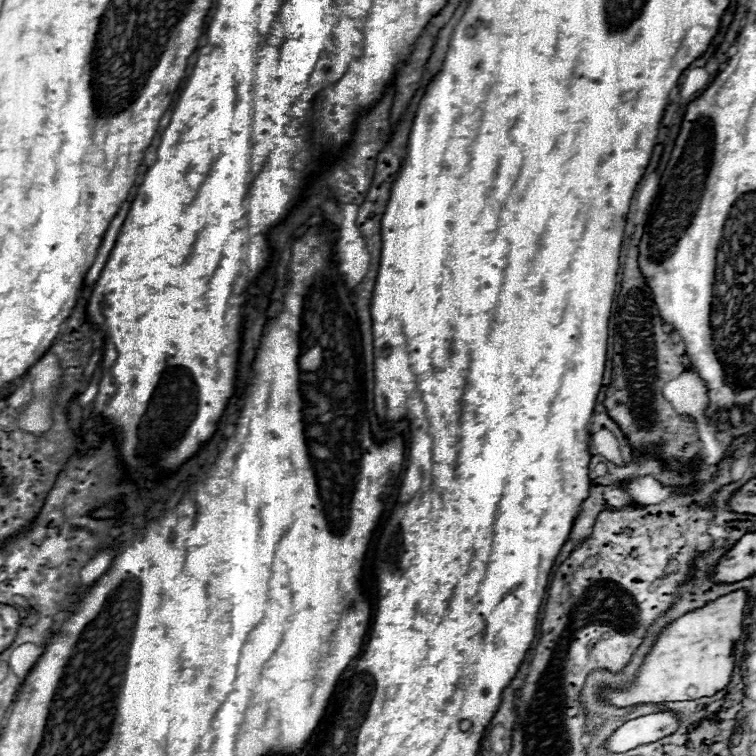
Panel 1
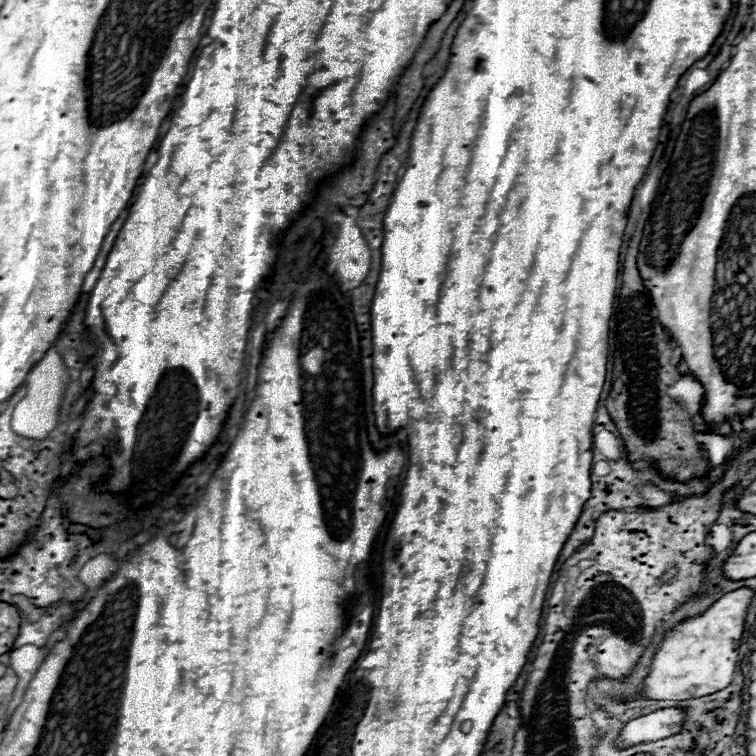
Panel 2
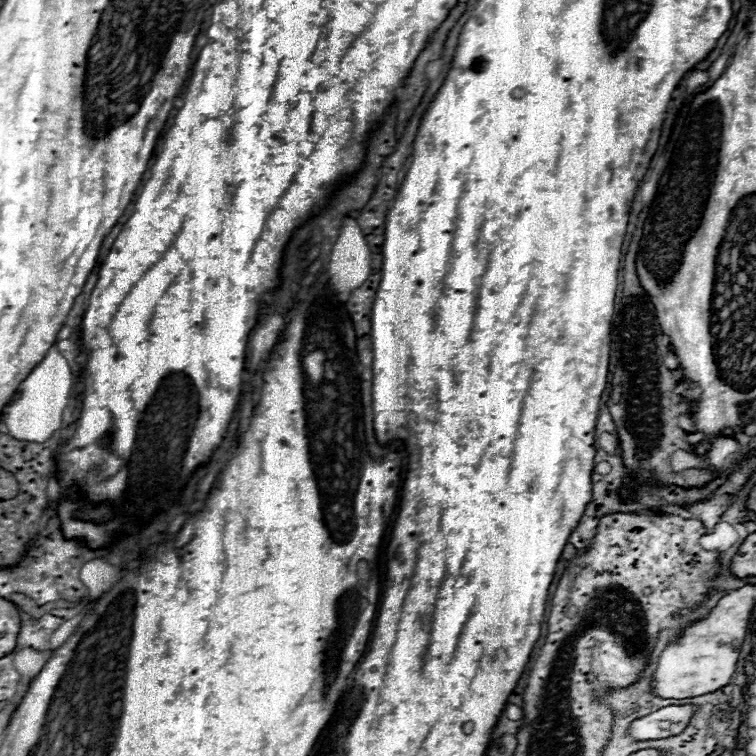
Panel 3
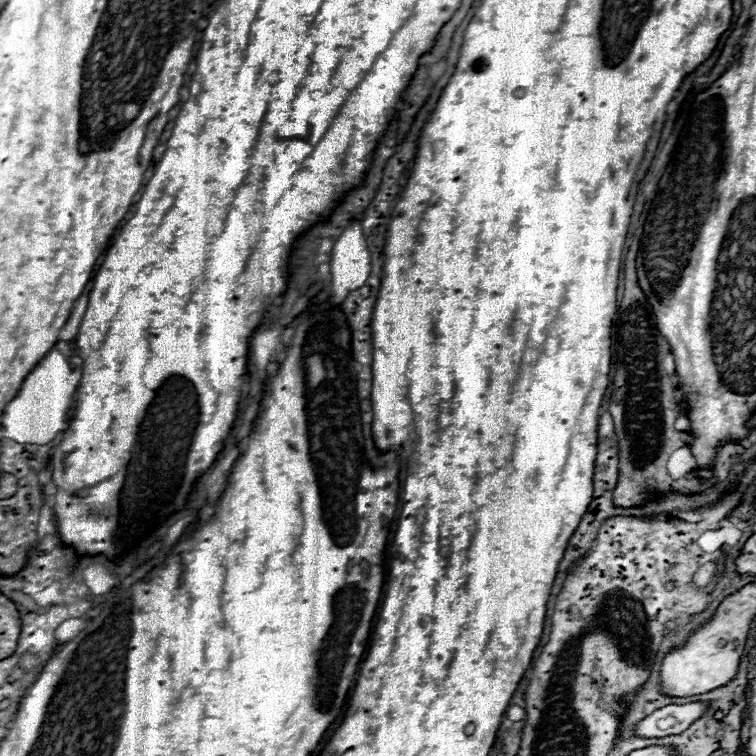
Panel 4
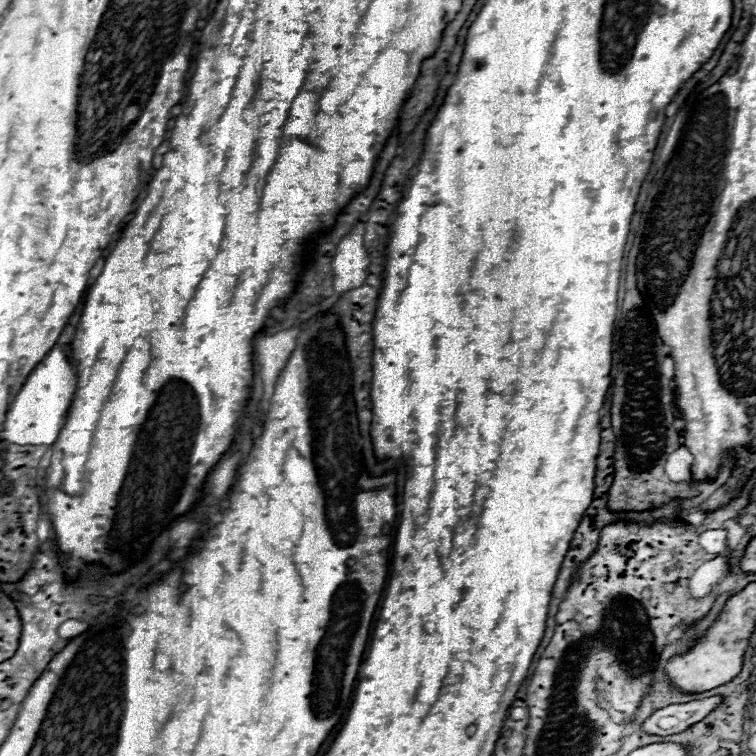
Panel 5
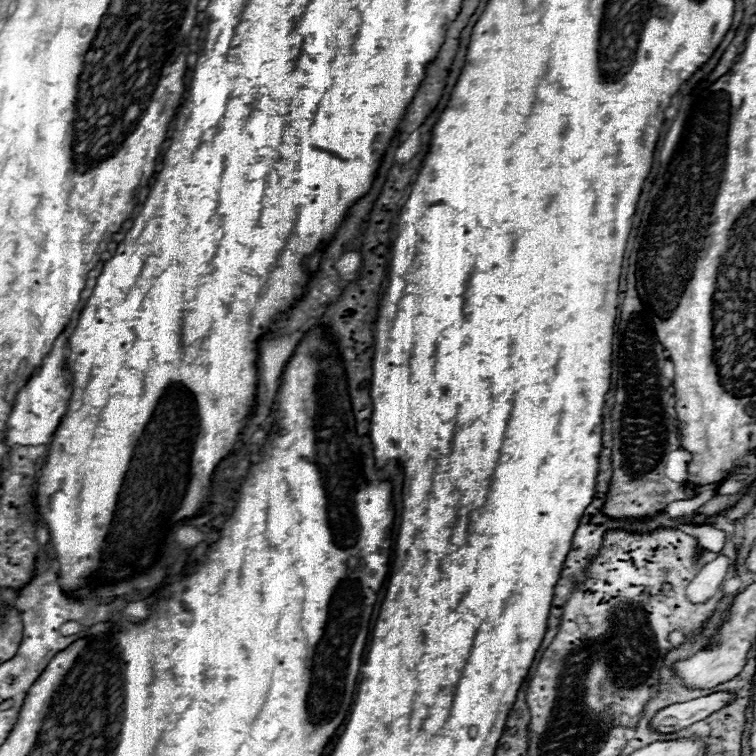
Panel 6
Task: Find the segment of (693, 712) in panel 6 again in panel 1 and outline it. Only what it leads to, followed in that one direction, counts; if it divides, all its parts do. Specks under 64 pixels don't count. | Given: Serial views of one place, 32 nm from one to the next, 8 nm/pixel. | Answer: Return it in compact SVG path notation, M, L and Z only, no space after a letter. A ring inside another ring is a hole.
M672 710L640 716L620 726L608 740L608 748L612 752L626 752L640 744L656 742L664 736L670 736L676 730L678 730L678 716Z

